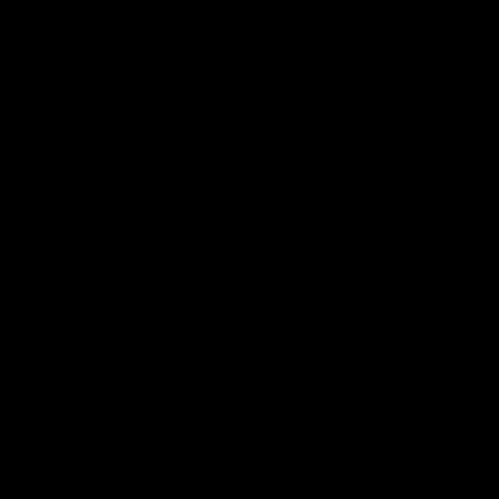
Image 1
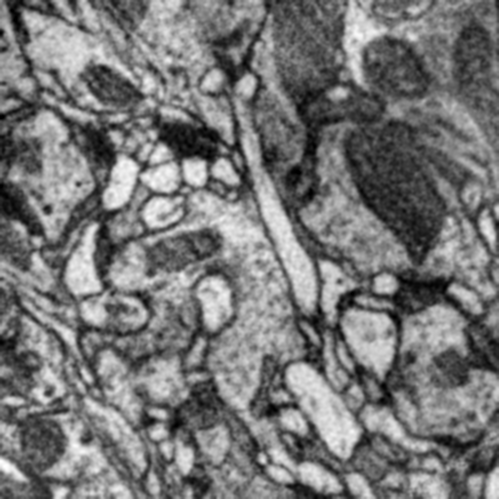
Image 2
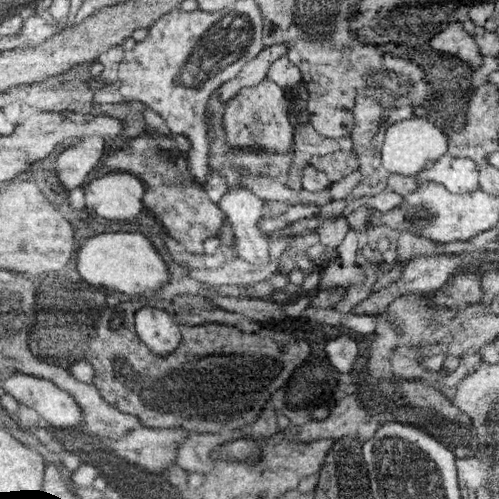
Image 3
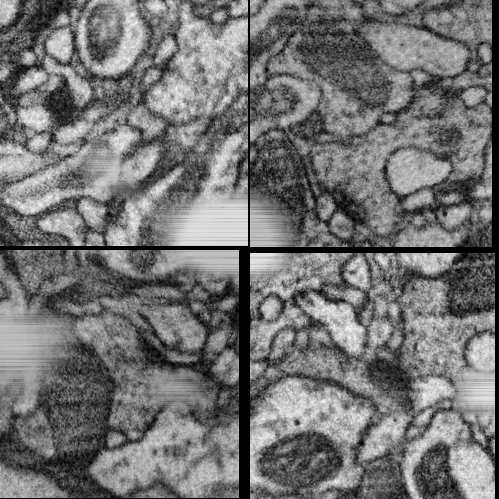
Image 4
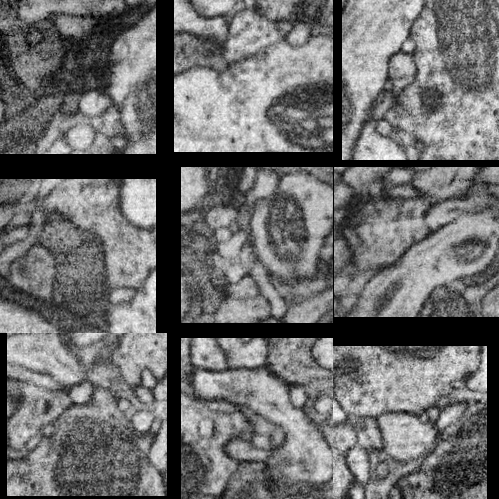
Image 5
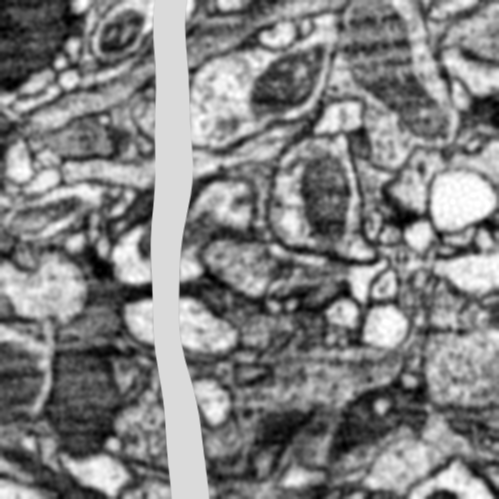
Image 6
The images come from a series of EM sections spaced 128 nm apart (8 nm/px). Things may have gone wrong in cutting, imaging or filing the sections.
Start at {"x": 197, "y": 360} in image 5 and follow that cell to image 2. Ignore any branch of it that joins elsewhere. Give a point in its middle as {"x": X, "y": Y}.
{"x": 215, "y": 298}

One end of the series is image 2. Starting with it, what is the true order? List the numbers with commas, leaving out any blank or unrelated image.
2, 3, 6, 4, 5

